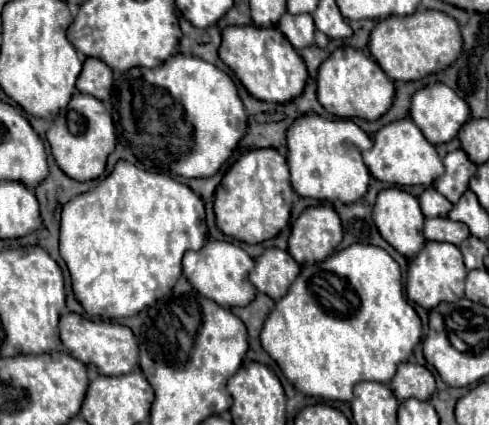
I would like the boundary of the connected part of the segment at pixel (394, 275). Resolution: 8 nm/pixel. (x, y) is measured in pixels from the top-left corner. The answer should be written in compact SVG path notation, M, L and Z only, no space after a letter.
M350 245L316 265L302 265L292 289L276 303L260 333L262 349L278 363L284 377L300 393L326 401L352 401L352 387L360 381L388 383L396 365L410 359L420 339L422 323L402 295L400 267L374 245Z

